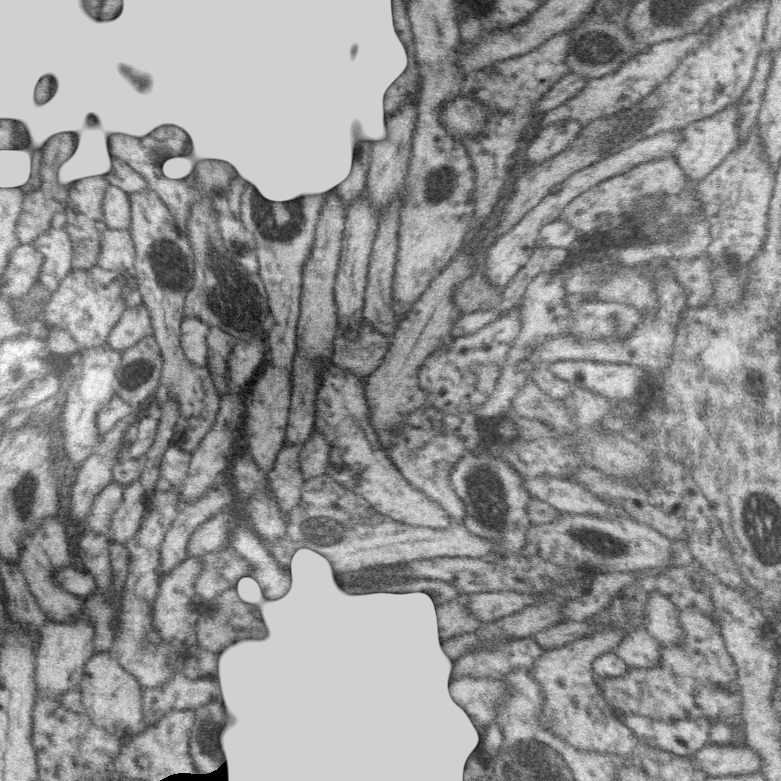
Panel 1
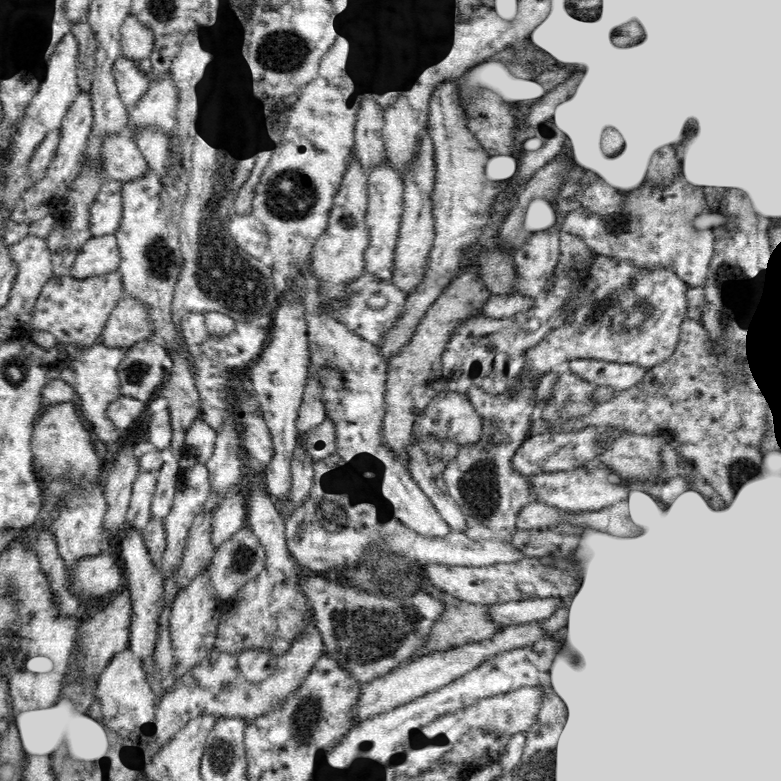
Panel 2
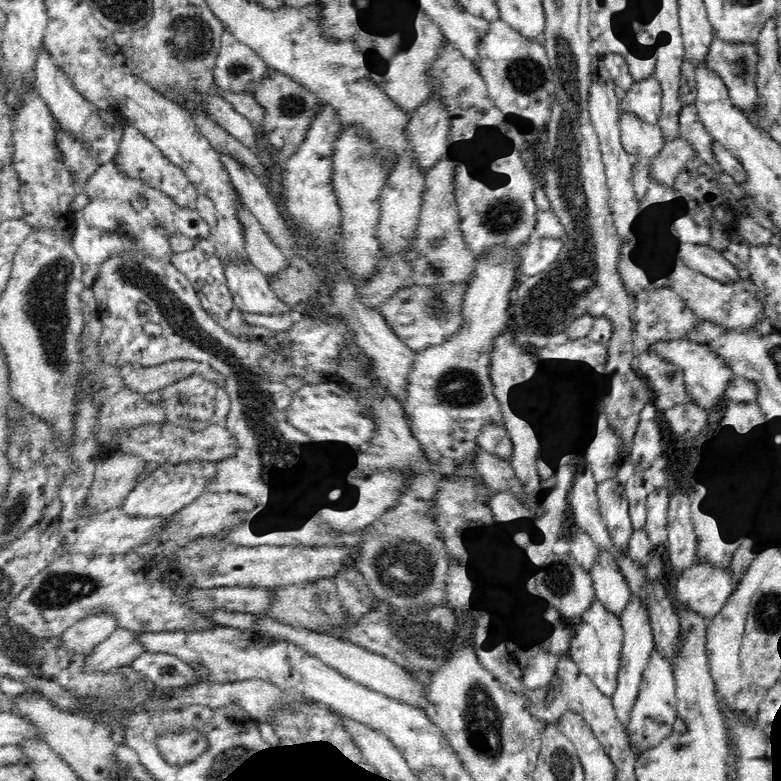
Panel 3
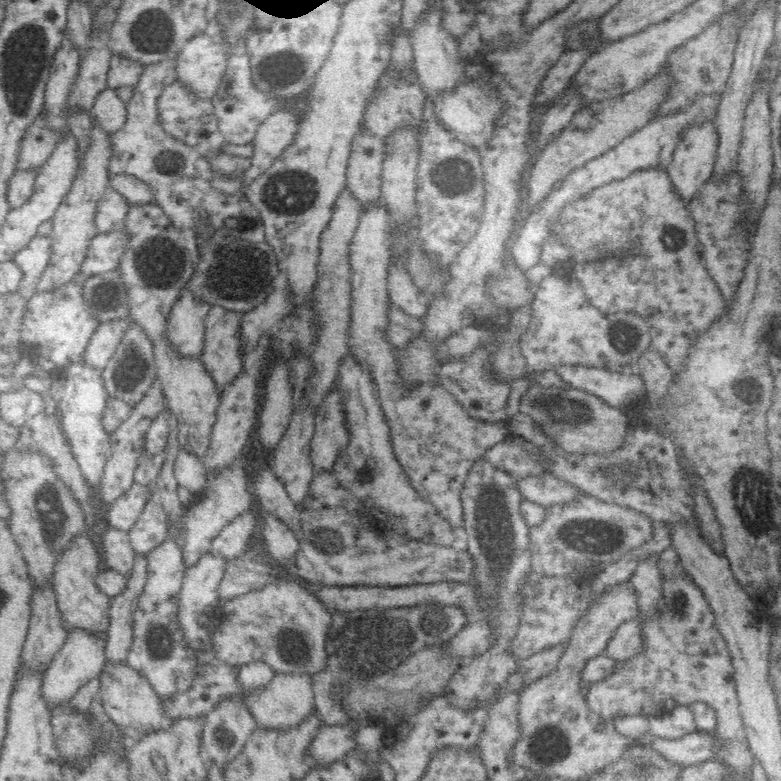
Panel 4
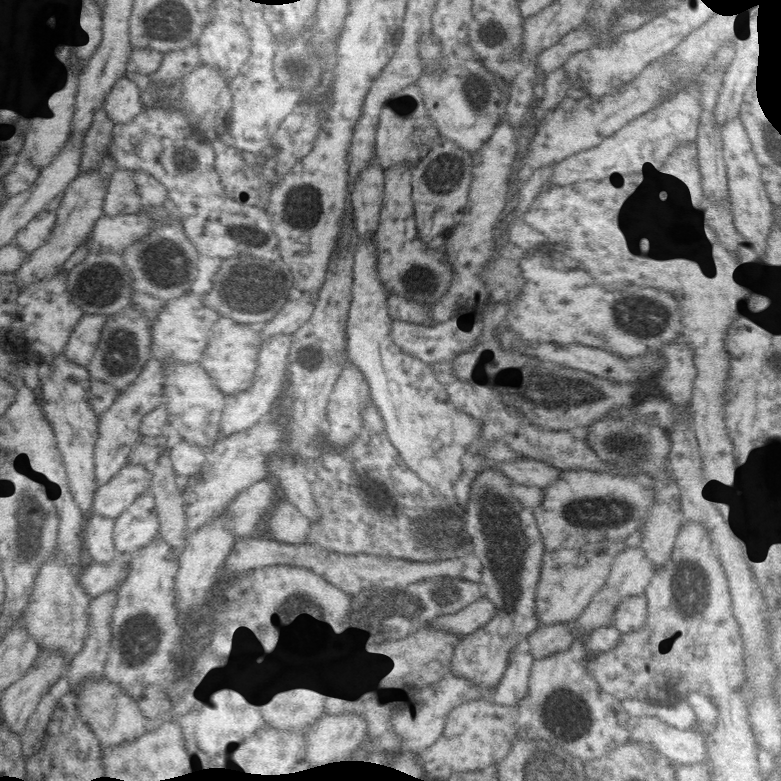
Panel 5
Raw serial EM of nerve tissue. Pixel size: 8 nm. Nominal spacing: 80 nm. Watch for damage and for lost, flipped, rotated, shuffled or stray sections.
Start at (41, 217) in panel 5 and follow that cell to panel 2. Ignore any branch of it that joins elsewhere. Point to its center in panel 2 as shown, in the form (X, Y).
(32, 258)

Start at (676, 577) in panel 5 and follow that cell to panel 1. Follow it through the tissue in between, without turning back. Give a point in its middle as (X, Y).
(697, 679)

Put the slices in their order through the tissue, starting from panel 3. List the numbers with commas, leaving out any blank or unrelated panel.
3, 2, 1, 4, 5

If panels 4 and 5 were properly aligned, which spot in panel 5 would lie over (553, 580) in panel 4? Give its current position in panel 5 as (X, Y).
(566, 555)

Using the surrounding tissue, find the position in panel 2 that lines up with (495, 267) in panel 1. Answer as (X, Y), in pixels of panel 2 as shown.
(530, 255)

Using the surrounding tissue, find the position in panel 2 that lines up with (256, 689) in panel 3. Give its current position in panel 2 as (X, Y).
(536, 693)

